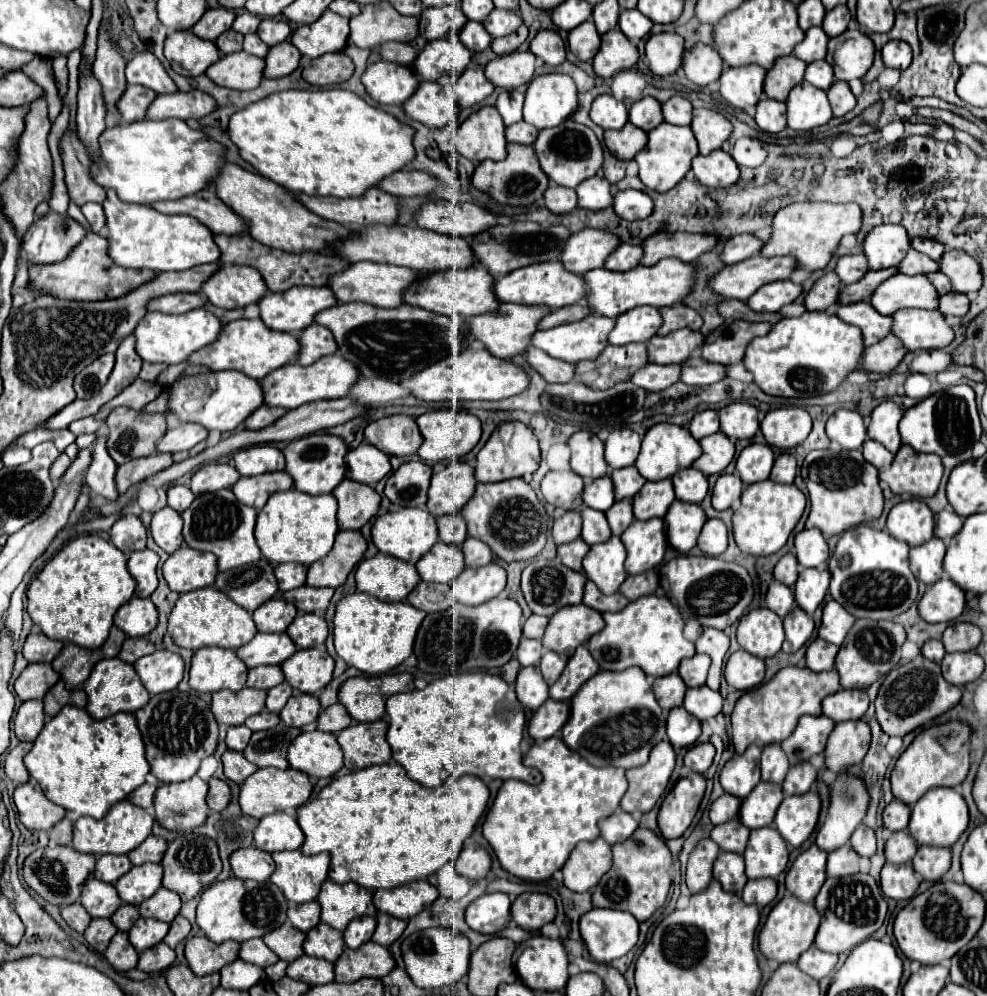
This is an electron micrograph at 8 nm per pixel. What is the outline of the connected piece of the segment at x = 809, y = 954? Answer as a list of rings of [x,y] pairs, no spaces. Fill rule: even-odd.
[[[810,946],[810,948],[800,956],[798,968],[800,968],[804,974],[812,976],[814,980],[822,980],[824,976],[828,976],[828,974],[834,970],[836,962],[838,962],[838,956],[836,956],[836,954],[822,952],[822,950],[818,950],[816,946]]]

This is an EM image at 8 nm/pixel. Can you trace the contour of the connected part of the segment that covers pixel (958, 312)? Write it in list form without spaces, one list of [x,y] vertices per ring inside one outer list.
[[[950,292],[940,296],[940,308],[938,308],[948,320],[954,318],[962,318],[968,310],[970,310],[970,298],[966,294],[958,294],[958,292]]]

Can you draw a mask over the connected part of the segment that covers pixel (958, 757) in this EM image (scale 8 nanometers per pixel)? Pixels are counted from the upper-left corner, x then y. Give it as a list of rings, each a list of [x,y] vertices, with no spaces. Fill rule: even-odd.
[[[948,722],[948,724],[940,724],[940,726],[922,730],[914,738],[914,742],[906,748],[906,752],[898,758],[890,774],[894,798],[912,806],[932,788],[958,786],[966,778],[968,768],[970,768],[968,748],[970,748],[970,728],[962,722]]]

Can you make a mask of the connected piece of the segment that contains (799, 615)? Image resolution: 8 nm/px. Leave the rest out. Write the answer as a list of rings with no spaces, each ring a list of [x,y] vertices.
[[[796,606],[788,612],[788,616],[784,616],[784,632],[786,632],[786,640],[782,644],[782,650],[796,652],[812,636],[814,620],[802,608]]]

